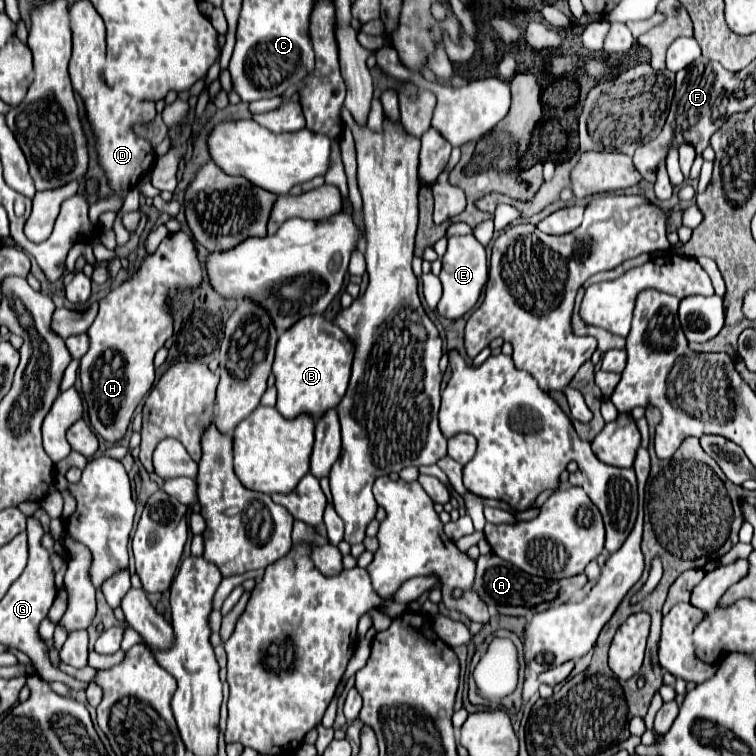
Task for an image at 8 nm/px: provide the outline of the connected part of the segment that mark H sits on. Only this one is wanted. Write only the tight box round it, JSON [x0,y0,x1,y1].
[79,233,201,443]

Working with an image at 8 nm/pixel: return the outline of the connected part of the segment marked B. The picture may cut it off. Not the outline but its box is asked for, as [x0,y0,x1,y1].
[273,315,353,421]

